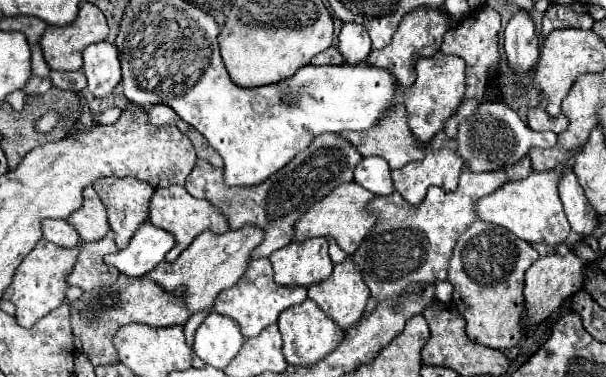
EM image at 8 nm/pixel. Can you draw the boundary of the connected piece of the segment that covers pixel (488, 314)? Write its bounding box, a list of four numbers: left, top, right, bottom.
[448,221,538,351]

